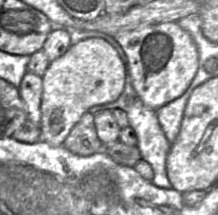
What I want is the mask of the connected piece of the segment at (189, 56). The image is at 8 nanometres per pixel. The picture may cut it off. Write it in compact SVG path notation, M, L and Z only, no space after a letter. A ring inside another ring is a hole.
M177 22L148 25L112 36L127 56L127 71L145 106L156 111L182 96L199 67L199 53L191 35Z

